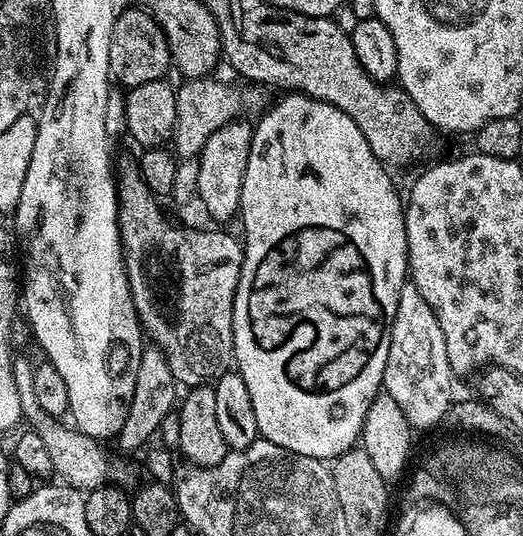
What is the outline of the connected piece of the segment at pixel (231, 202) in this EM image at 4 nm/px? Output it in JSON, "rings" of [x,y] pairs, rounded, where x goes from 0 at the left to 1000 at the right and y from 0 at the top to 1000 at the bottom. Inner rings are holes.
{"rings":[[[453,220],[417,235],[386,272],[379,293],[379,340],[375,366],[390,379],[390,388],[413,410],[436,410],[459,394],[463,340],[470,325],[470,302],[478,302],[478,265],[482,263],[480,229]]]}

